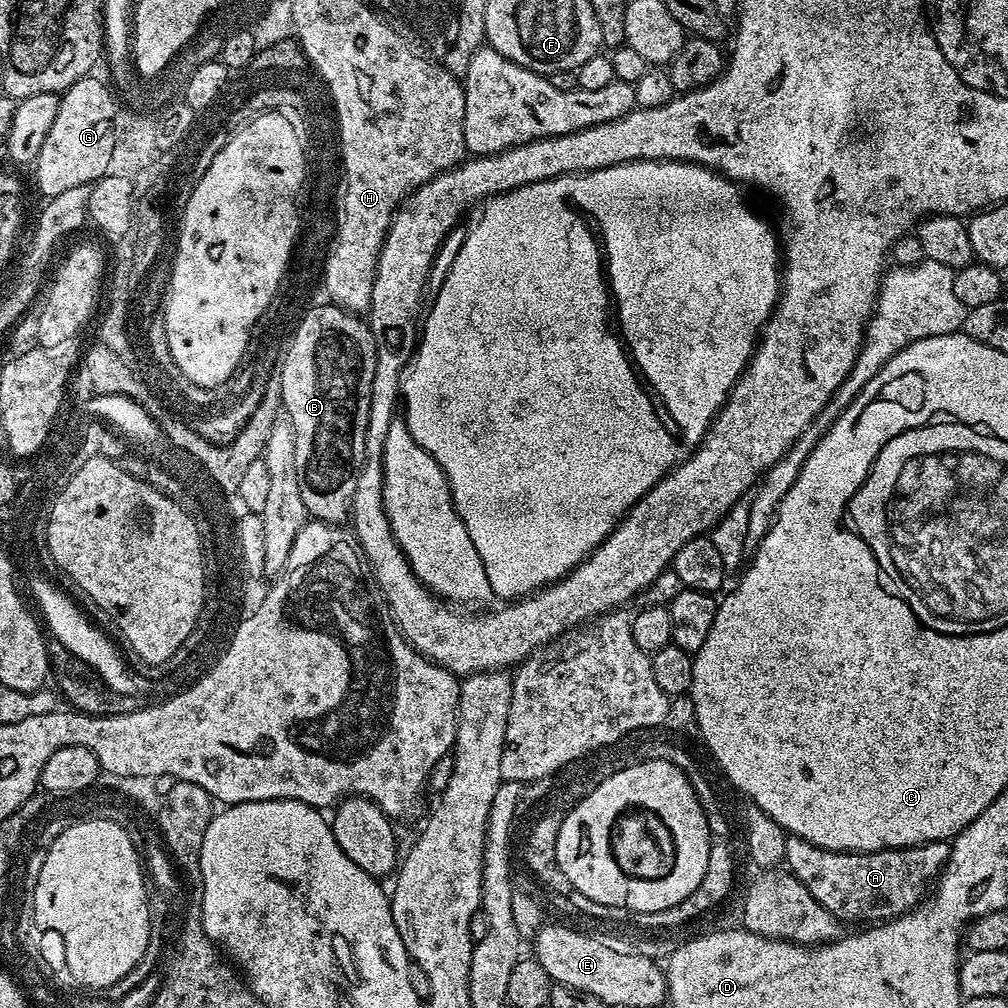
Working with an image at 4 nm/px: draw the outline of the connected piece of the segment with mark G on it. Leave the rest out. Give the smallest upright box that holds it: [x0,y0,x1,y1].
[34,74,118,198]

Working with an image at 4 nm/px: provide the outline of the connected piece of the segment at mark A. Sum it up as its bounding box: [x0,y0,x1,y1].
[783,835,951,922]

